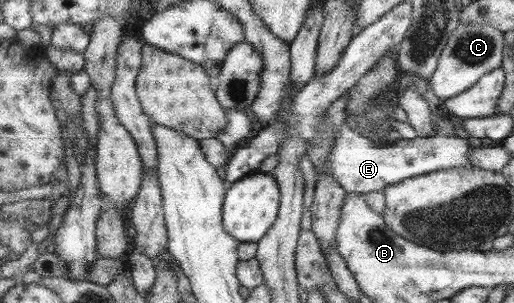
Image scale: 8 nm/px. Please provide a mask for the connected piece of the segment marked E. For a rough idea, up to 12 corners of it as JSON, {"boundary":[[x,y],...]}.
{"boundary":[[349,122],[325,168],[366,195],[414,176],[471,169],[465,134],[378,145]]}

